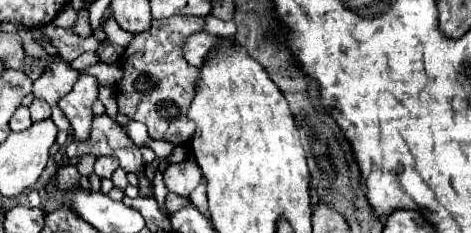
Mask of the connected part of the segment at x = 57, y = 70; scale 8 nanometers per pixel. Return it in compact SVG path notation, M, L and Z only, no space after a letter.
M55 57L55 61L51 61L43 75L33 83L33 95L47 101L49 105L57 105L57 101L73 89L77 77L79 71L71 69L69 63L63 63L59 57Z

